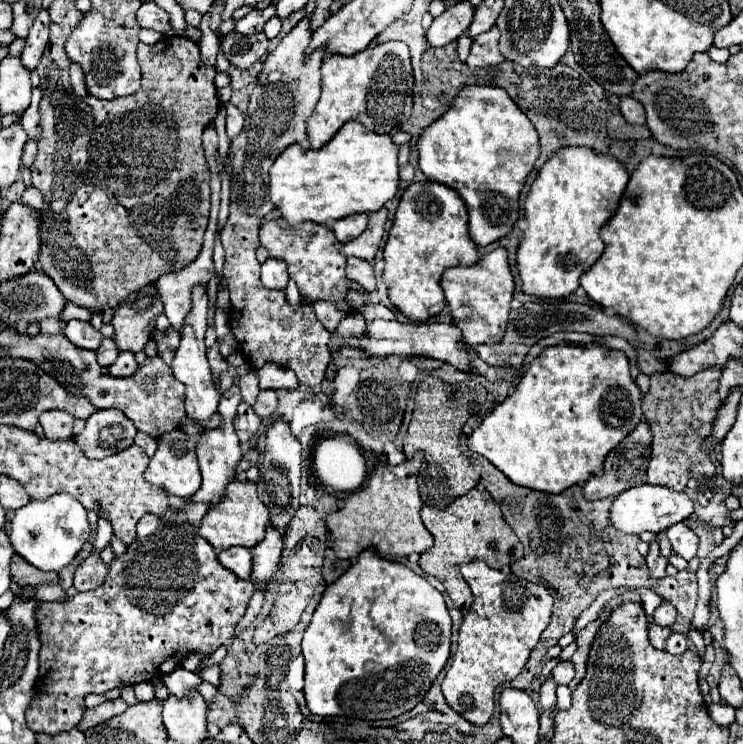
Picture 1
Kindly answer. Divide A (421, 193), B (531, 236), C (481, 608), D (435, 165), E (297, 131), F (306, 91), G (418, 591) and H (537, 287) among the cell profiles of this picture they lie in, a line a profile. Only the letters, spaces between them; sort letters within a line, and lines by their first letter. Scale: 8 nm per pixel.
A
B H
C
D
E F
G

